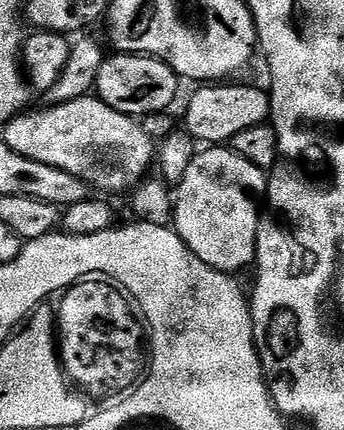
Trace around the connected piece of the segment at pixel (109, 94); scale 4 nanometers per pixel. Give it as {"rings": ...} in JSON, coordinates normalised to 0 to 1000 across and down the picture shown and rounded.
{"rings":[[[328,126],[308,137],[288,163],[276,198],[279,221],[302,242],[390,274],[436,270],[442,260],[500,253],[503,230],[515,223],[520,179],[491,149],[445,130],[395,126]]]}

